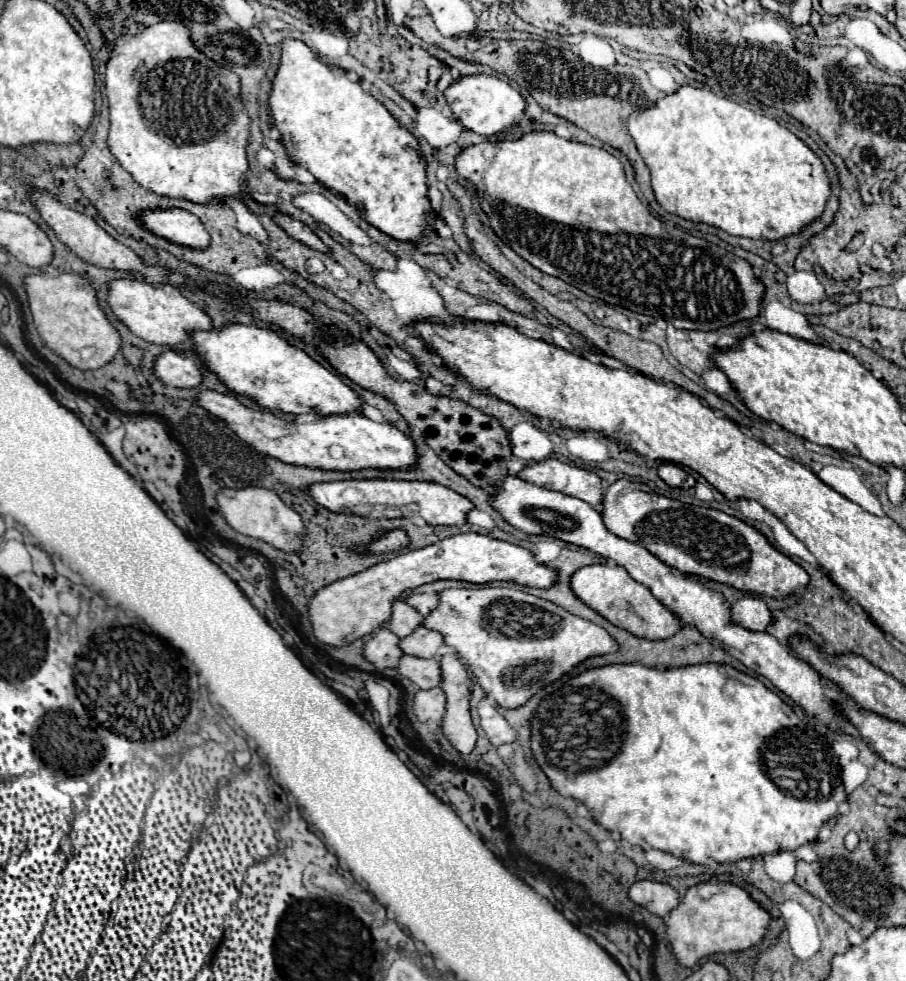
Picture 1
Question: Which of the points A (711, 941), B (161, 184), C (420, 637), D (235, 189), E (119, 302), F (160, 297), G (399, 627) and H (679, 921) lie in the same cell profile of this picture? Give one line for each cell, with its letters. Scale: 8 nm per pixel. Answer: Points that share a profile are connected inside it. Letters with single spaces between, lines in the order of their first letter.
A H
B D
C
E F
G

